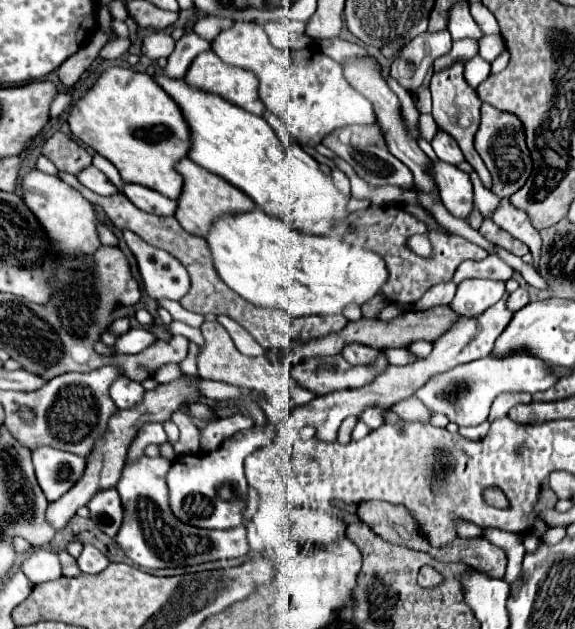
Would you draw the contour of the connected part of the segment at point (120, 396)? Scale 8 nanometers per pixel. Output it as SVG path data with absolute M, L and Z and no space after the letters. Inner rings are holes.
M120 377L120 381L114 381L114 385L112 385L114 403L120 409L132 409L132 407L136 407L138 401L142 401L144 393L146 393L146 389L138 381L124 379L124 377Z

